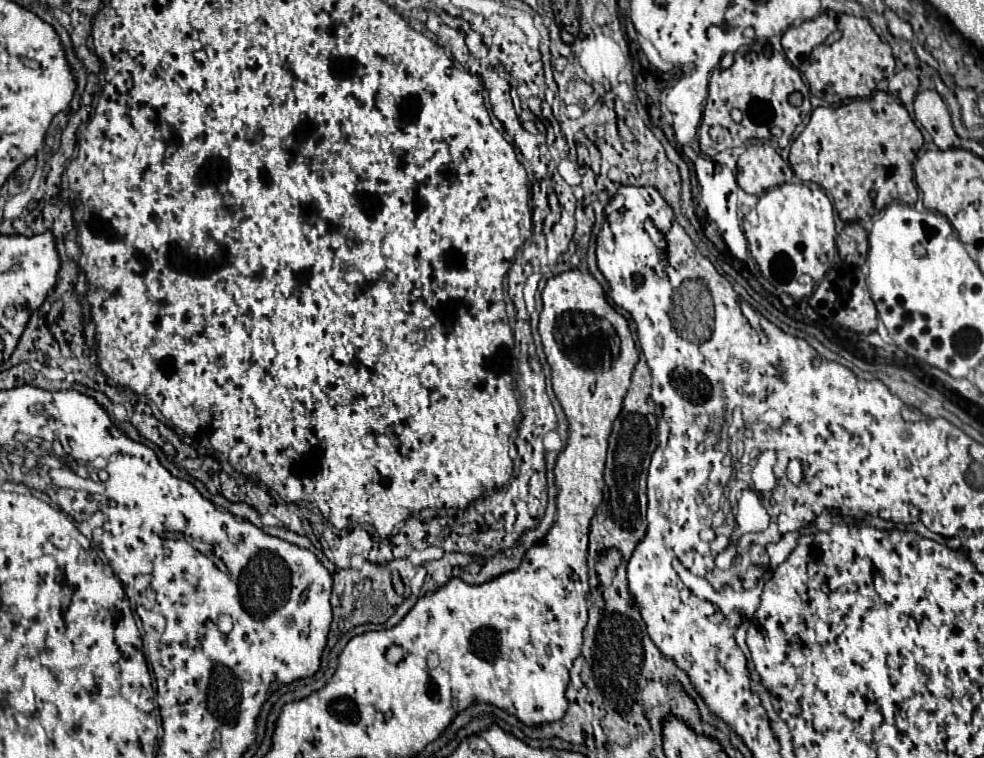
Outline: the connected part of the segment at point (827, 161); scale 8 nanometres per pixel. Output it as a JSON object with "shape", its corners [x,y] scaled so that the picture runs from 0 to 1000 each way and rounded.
{"shape":[[[892,120],[884,131],[868,131],[856,139],[829,141],[823,152],[817,173],[803,191],[803,218],[815,239],[831,241],[843,260],[858,294],[868,294],[874,289],[886,289],[900,268],[917,265],[931,268],[933,249],[929,244],[927,215],[933,197],[937,194],[937,175],[927,160],[925,149],[917,136],[913,136],[904,123]]]}

